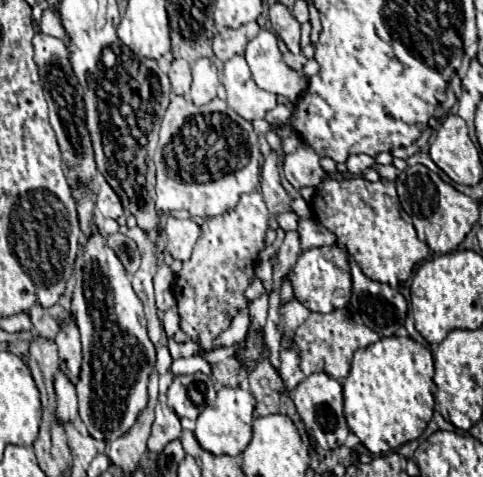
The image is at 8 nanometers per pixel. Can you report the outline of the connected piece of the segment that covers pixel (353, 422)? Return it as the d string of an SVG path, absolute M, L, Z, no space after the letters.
M382 337L374 345L356 351L350 373L342 383L344 415L350 431L372 455L384 455L422 435L434 413L436 385L432 375L430 349L410 337Z

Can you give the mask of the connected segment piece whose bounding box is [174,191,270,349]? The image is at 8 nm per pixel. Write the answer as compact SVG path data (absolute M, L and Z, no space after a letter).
M260 191L242 195L236 209L206 219L192 257L184 261L176 277L174 295L180 309L180 327L192 341L198 341L206 349L210 349L212 339L230 325L236 311L246 305L244 291L256 279L254 261L264 249L268 219L270 215Z

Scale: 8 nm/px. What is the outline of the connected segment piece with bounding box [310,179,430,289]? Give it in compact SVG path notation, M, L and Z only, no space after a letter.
M324 179L310 205L314 205L311 208L318 221L338 237L348 249L348 253L354 257L354 261L360 265L364 275L372 281L388 283L392 289L398 289L412 275L414 265L424 261L430 253L428 245L416 237L416 229L412 225L410 215L400 207L396 185L392 181L380 179L376 183L370 183L366 179Z

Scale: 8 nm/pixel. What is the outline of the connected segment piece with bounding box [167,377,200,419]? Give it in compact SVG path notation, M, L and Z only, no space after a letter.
M176 377L174 383L169 386L168 391L168 403L178 417L190 417L190 419L196 419L198 413L200 413L200 407L196 403L192 403L186 387L182 385L182 381Z

